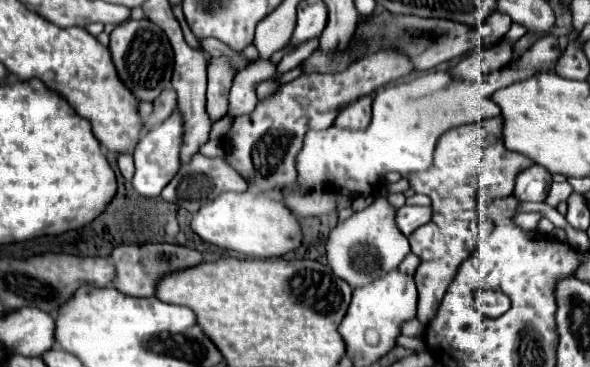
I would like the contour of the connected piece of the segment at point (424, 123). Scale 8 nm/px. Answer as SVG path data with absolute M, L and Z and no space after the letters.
M544 35L526 51L520 61L500 71L484 75L476 83L452 79L446 71L434 71L420 75L412 81L390 85L376 91L372 103L372 123L364 131L348 131L330 127L326 131L308 131L304 147L298 155L298 185L306 191L314 191L324 181L332 183L342 195L370 195L384 173L396 171L400 175L422 171L432 165L432 153L438 137L458 125L478 123L482 119L498 117L500 107L492 103L490 95L500 87L514 81L522 81L540 71L552 71L560 57L560 47L554 35Z

